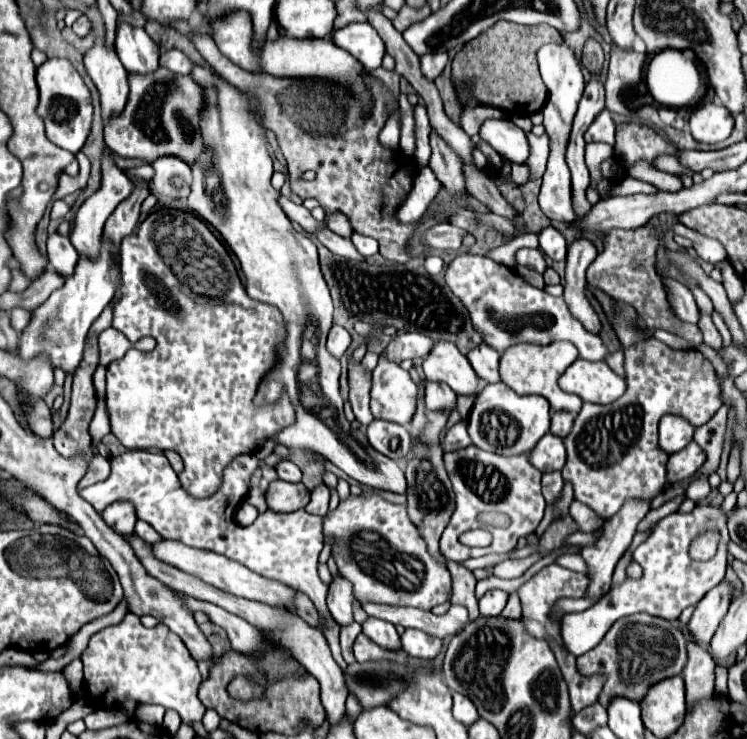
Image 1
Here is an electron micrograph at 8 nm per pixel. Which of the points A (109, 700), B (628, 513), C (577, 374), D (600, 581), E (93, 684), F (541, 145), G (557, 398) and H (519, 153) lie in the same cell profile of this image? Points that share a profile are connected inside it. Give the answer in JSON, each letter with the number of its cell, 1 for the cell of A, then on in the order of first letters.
{"A":1,"B":2,"C":3,"D":2,"E":1,"F":4,"G":5,"H":6}

